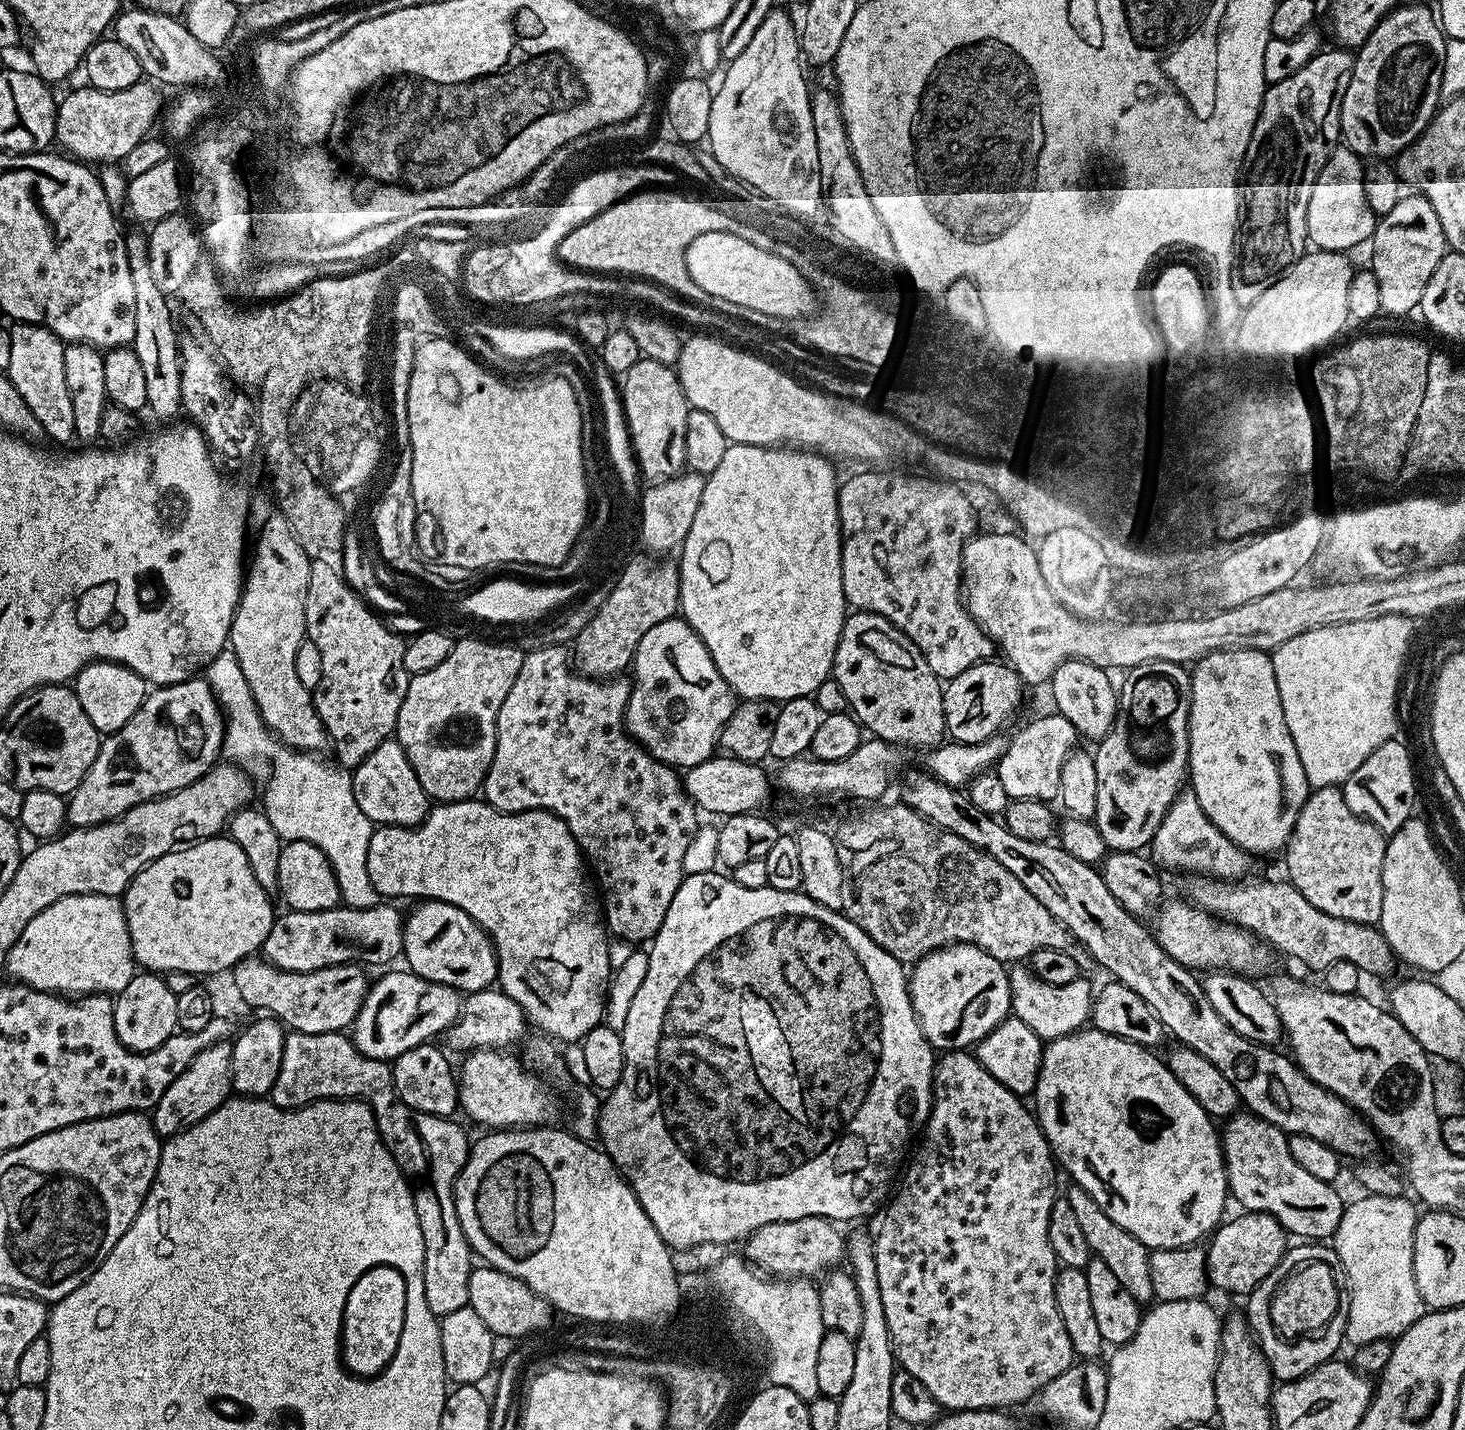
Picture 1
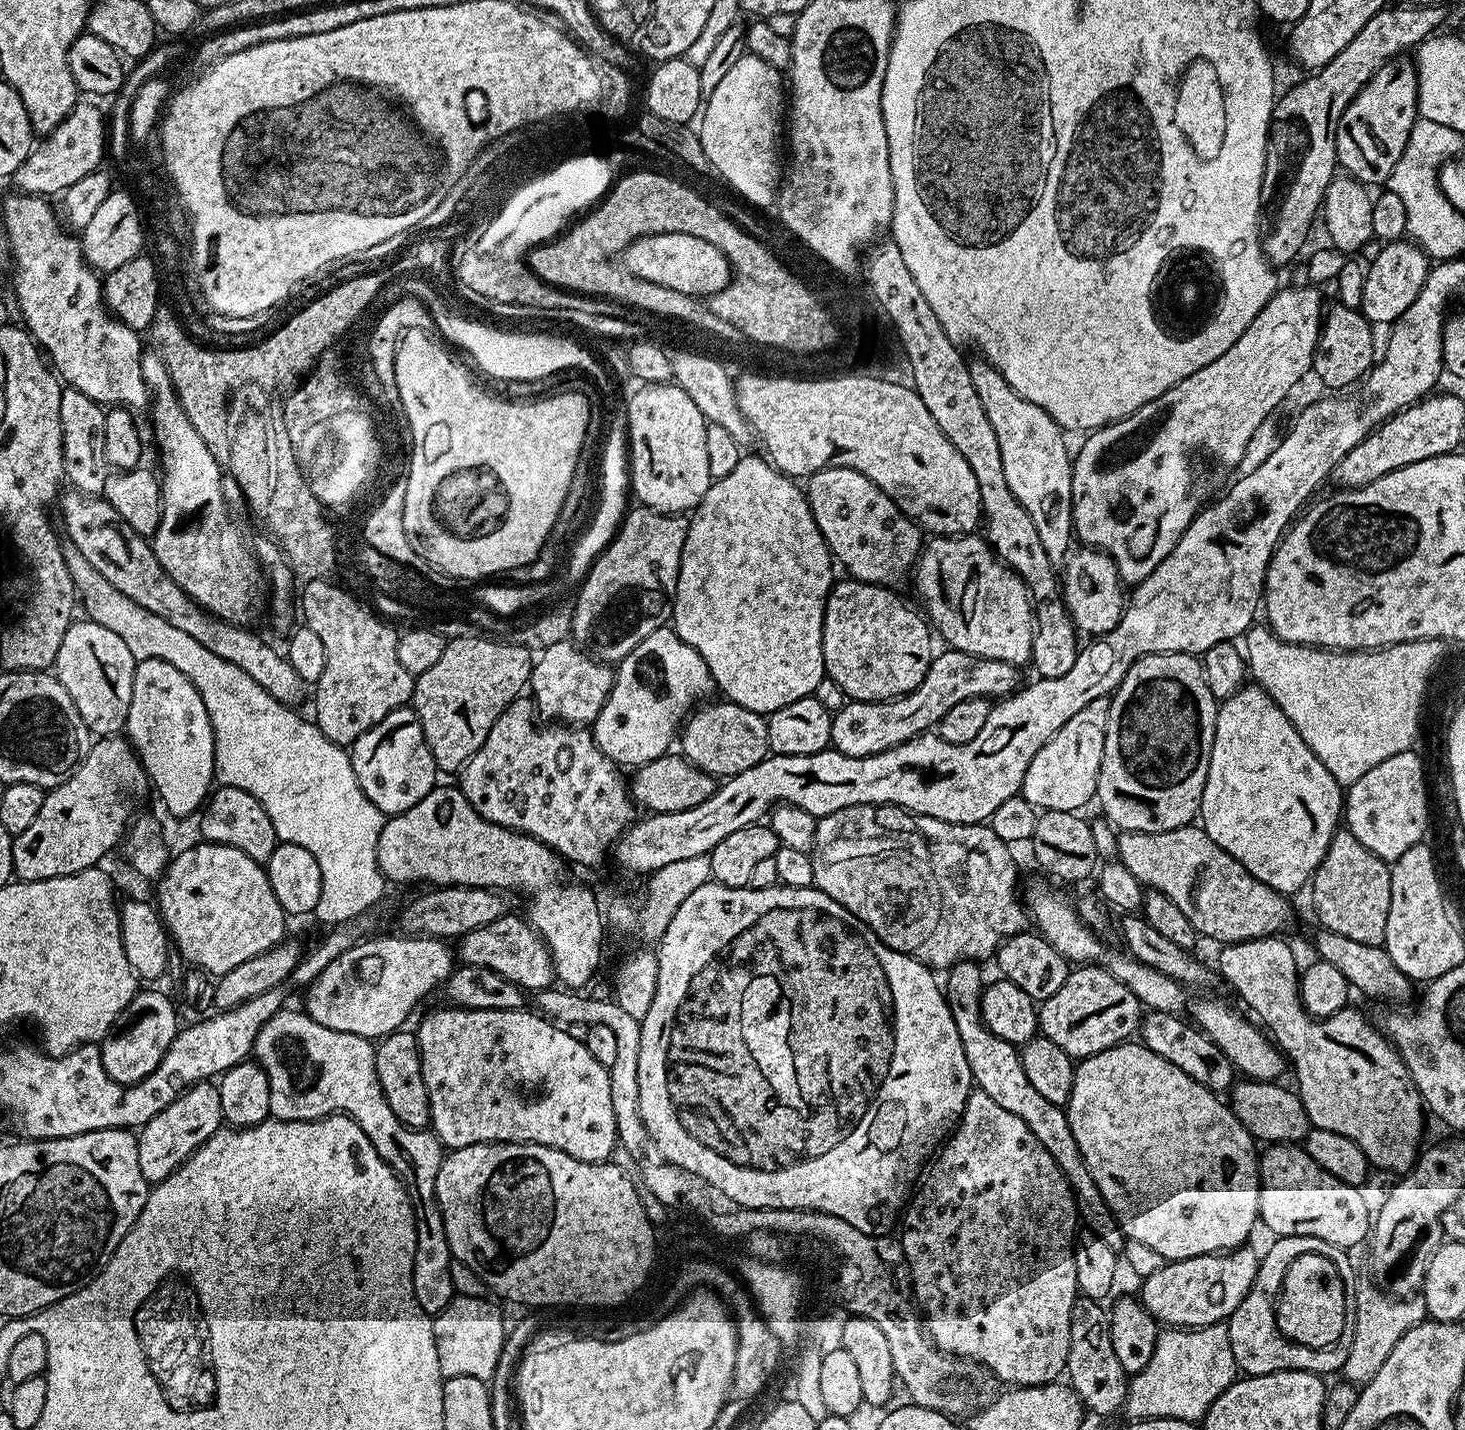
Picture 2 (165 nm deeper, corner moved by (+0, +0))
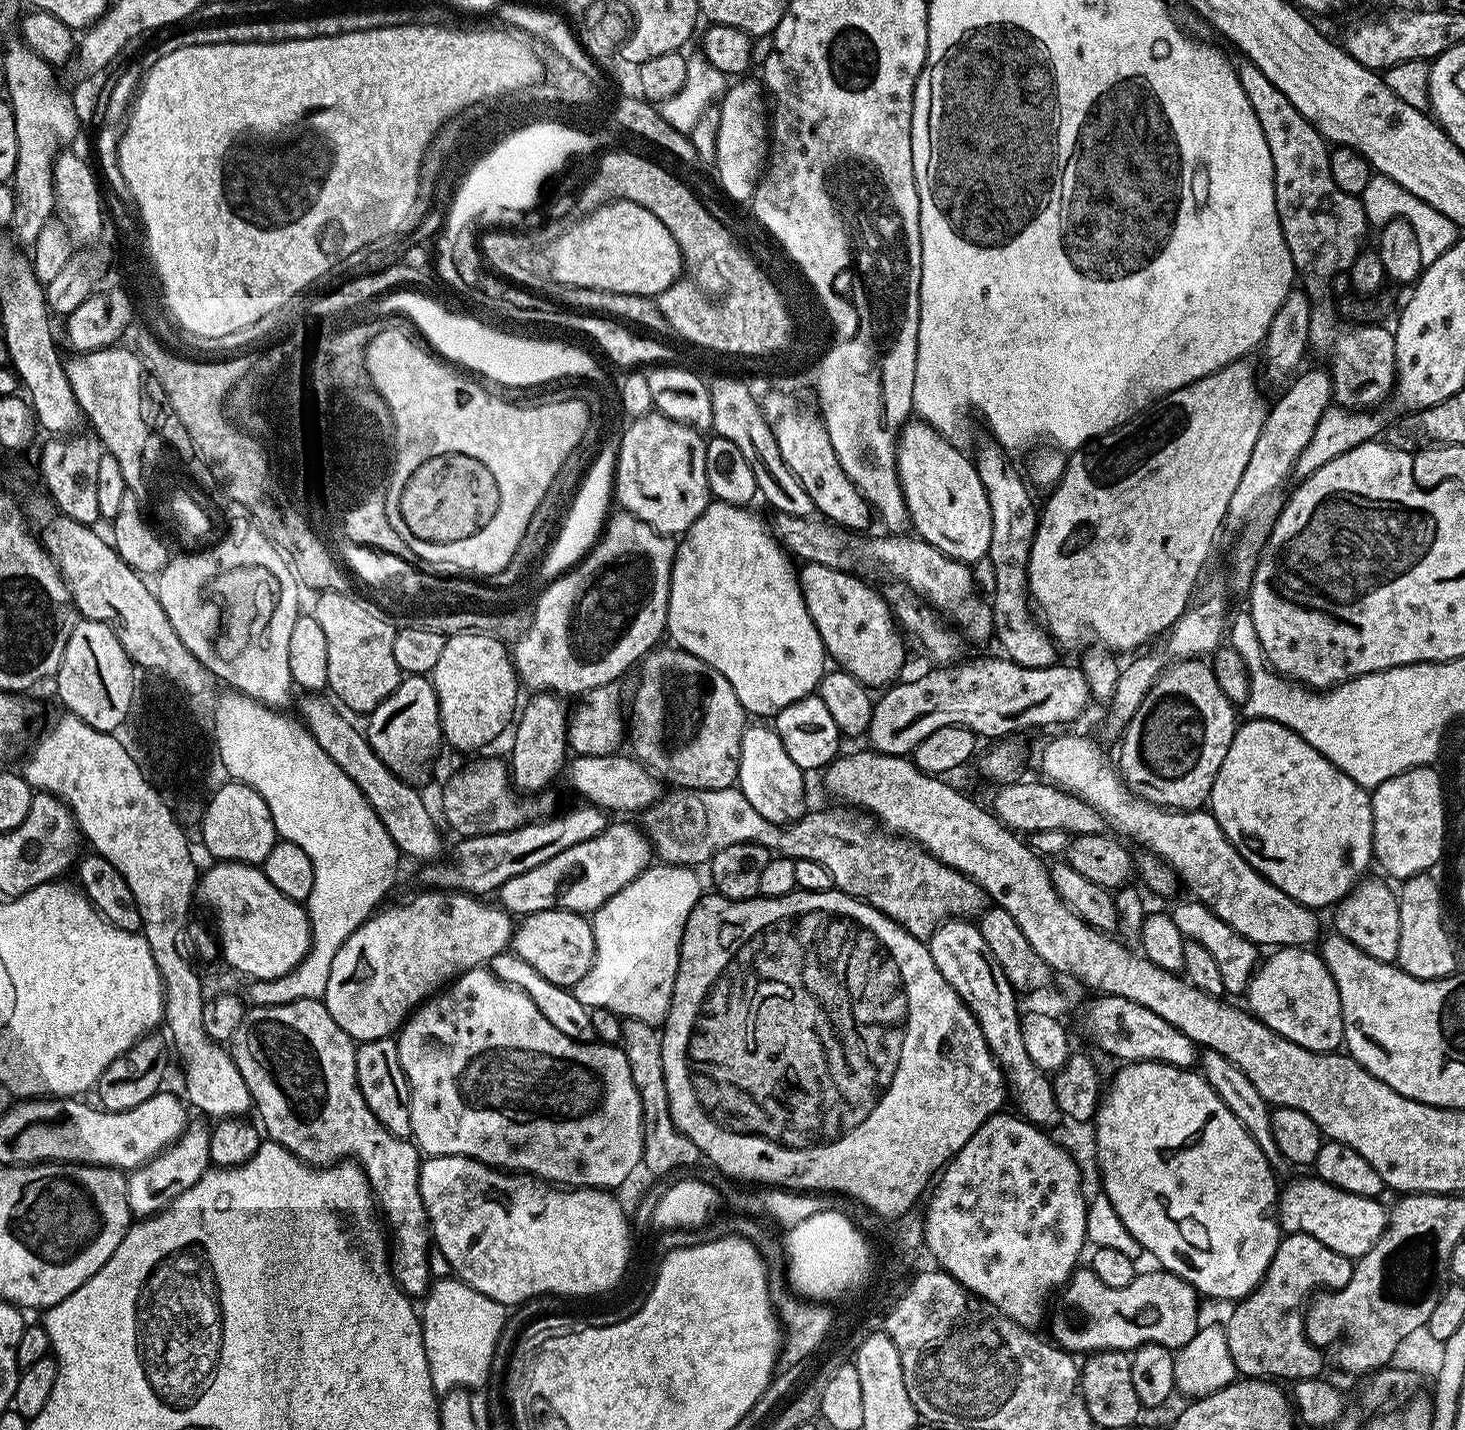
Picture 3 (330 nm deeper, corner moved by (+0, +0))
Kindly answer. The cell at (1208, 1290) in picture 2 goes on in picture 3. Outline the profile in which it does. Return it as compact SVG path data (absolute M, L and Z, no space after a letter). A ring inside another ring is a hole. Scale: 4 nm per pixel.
M1080 1266L1073 1272L1068 1283L1059 1289L1050 1308L1050 1324L1052 1320L1052 1336L1059 1347L1073 1354L1091 1354L1094 1352L1126 1352L1142 1347L1144 1344L1161 1344L1173 1350L1179 1350L1190 1342L1202 1327L1200 1312L1196 1309L1198 1293L1182 1278L1173 1272L1155 1270L1141 1271L1125 1288L1111 1288L1092 1272L1091 1267Z

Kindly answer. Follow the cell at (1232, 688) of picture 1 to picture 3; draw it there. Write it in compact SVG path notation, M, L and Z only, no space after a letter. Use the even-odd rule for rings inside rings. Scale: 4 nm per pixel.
M1245 719L1237 727L1234 738L1230 742L1230 750L1226 750L1226 758L1222 758L1222 766L1218 766L1218 774L1214 778L1210 811L1218 822L1222 834L1226 834L1226 838L1234 846L1234 850L1238 850L1238 854L1242 854L1242 858L1246 858L1246 862L1250 862L1250 866L1258 870L1258 874L1262 874L1271 884L1278 886L1278 890L1282 890L1290 898L1297 900L1299 904L1305 904L1306 907L1313 910L1328 907L1331 909L1339 904L1360 883L1362 877L1367 873L1364 871L1367 870L1368 863L1371 865L1374 860L1372 855L1372 798L1369 789L1358 786L1354 778L1342 774L1342 770L1338 770L1325 756L1318 754L1318 750L1314 750L1310 742L1294 734L1294 730L1273 720Z

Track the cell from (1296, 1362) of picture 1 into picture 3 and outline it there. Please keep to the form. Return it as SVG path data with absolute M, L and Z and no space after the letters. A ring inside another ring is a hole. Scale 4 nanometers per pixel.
M1294 1232L1285 1235L1263 1282L1239 1301L1226 1319L1230 1357L1237 1373L1244 1378L1271 1378L1276 1382L1319 1377L1320 1367L1324 1364L1320 1356L1323 1355L1321 1349L1308 1340L1304 1314L1310 1301L1321 1290L1344 1288L1346 1282L1350 1282L1352 1266L1349 1257L1330 1250L1330 1246L1322 1246L1322 1242L1310 1234Z

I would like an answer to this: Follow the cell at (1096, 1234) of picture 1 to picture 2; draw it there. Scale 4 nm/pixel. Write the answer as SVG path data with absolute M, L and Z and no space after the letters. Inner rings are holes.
M960 960L946 972L946 999L952 1011L954 1026L958 1026L958 1038L962 1038L962 1050L966 1050L966 1063L970 1066L973 1085L979 1091L990 1094L990 1098L994 1098L998 1106L1010 1110L1010 1114L1018 1114L1018 1118L1022 1118L1022 1122L1030 1126L1030 1134L1034 1134L1034 1138L1038 1138L1038 1142L1046 1146L1050 1158L1058 1162L1058 1170L1062 1170L1076 1196L1076 1210L1083 1227L1098 1234L1098 1238L1102 1238L1106 1246L1123 1249L1126 1243L1124 1231L1120 1229L1116 1215L1102 1196L1102 1190L1098 1190L1098 1182L1094 1182L1094 1178L1090 1178L1090 1170L1086 1170L1080 1143L1074 1139L1074 1130L1070 1130L1067 1111L1061 1105L1046 1102L1046 1098L1042 1098L1042 1094L1034 1090L1020 1061L1021 1049L1010 1041L996 1037L981 1019L981 1000L986 979L980 973L980 968L981 965L975 960Z

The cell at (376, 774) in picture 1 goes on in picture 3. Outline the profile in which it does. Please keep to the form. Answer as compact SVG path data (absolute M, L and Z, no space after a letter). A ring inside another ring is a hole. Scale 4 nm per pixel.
M405 675L394 694L381 702L367 720L366 735L370 746L393 774L413 786L427 778L428 767L436 751L442 748L438 698L428 676Z

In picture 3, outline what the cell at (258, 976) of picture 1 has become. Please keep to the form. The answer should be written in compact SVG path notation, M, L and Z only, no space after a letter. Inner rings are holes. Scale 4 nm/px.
M420 890L405 904L381 907L342 942L342 950L338 950L334 966L330 966L330 982L326 982L323 999L326 1010L330 1010L330 1018L357 1042L391 1037L425 1000L437 995L463 972L487 965L494 954L511 945L513 917L495 903L488 902L467 892Z

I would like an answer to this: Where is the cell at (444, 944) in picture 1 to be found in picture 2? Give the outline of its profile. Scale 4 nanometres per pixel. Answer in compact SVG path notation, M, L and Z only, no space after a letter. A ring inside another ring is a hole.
M505 914L498 917L494 922L490 922L490 926L478 926L478 930L470 930L470 934L466 934L465 936L459 937L458 945L460 944L460 952L458 948L458 956L464 964L473 964L474 966L478 966L479 968L489 968L492 972L497 972L498 974L502 974L502 978L506 978L510 982L514 982L515 984L520 985L521 988L527 990L529 993L535 994L544 988L551 988L554 984L554 973L552 970L552 956L548 953L548 947L544 945L544 940L540 937L539 932L536 931L535 928L532 927L531 924L528 923L527 919L523 915L520 916L512 916L513 914Z

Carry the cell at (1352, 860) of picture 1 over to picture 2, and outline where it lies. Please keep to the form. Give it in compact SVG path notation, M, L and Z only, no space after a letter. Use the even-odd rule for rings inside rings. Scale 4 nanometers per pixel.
M1338 830L1328 847L1326 858L1310 881L1312 904L1329 932L1354 938L1366 946L1381 946L1386 934L1386 918L1390 914L1390 878L1392 869L1346 830Z

